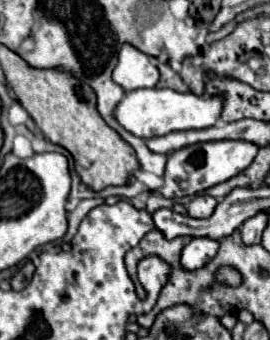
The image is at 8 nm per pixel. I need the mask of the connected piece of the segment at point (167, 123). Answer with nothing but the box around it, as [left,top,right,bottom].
[113,89,221,139]

